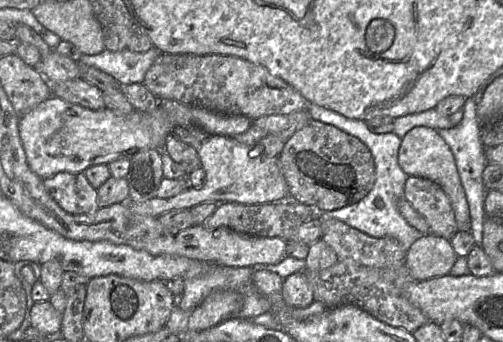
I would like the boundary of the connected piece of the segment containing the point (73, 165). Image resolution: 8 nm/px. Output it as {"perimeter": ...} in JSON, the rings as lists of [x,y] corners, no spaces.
{"perimeter":[[[51,96],[19,118],[18,130],[30,169],[44,180],[60,172],[79,173],[93,165],[109,164],[122,157],[130,158],[145,149],[165,152],[167,136],[179,126],[197,126],[211,135],[234,137],[247,131],[251,124],[252,120],[244,115],[217,113],[170,99],[159,99],[157,106],[149,111],[134,110],[127,115],[118,115],[106,107],[91,110],[57,96]]]}

